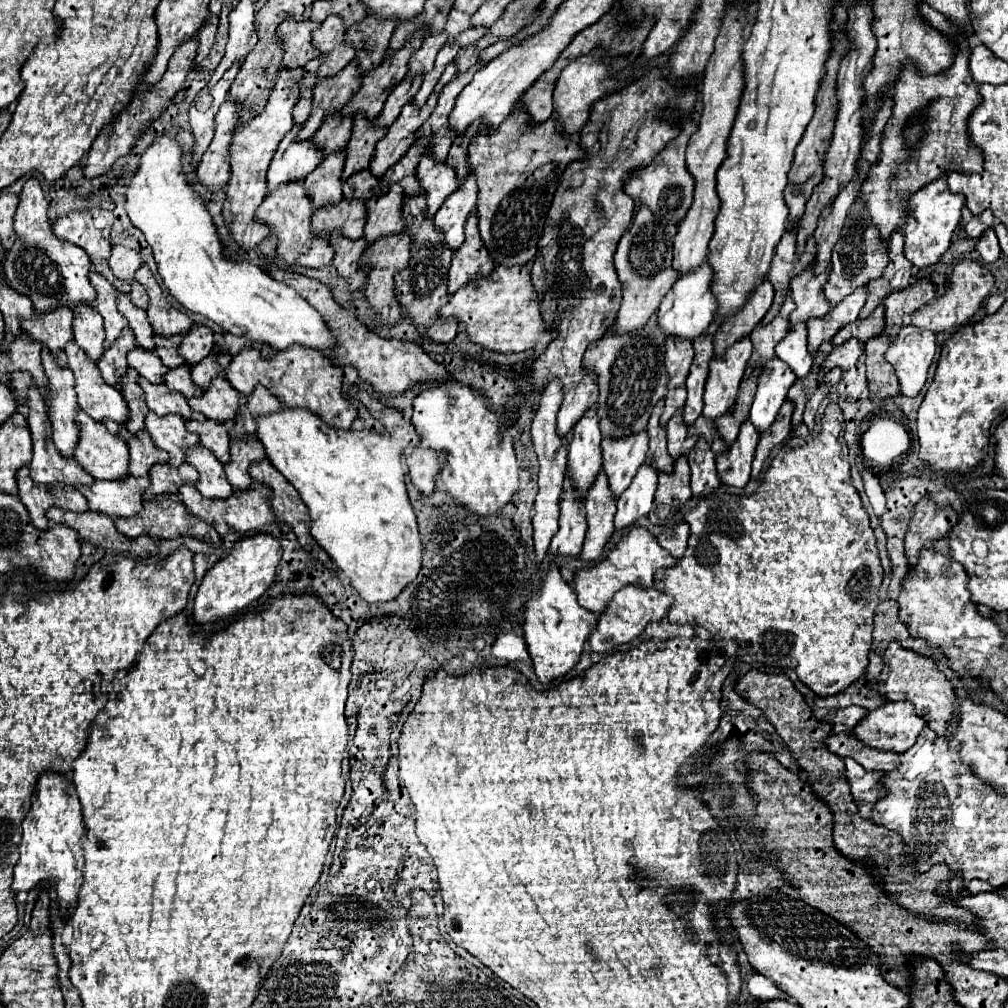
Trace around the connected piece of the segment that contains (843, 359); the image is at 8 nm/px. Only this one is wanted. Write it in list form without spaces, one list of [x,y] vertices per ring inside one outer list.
[[[848,339],[844,345],[838,345],[832,349],[832,353],[824,361],[824,371],[830,371],[834,367],[840,369],[850,369],[856,365],[858,357],[862,355],[862,345],[858,339]]]

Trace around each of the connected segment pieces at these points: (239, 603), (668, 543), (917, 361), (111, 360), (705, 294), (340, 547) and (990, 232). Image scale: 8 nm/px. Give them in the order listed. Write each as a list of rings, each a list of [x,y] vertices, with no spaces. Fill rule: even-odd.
[[[256,533],[240,539],[224,559],[214,563],[214,567],[206,571],[194,599],[194,619],[198,623],[206,623],[222,617],[232,617],[244,607],[248,607],[272,585],[280,557],[280,539],[270,533]]]
[[[680,521],[680,523],[664,529],[656,539],[666,551],[670,551],[676,559],[680,559],[682,553],[686,551],[686,543],[688,543],[688,523]]]
[[[904,323],[898,337],[886,351],[888,363],[894,367],[902,395],[916,397],[926,383],[928,369],[936,355],[936,339],[932,331]]]
[[[126,327],[120,337],[102,353],[100,361],[98,361],[98,369],[102,371],[102,377],[108,385],[118,389],[118,375],[122,375],[122,371],[128,369],[126,365],[126,353],[130,349],[134,349],[134,335],[130,331],[130,327]]]
[[[702,263],[694,271],[688,271],[686,275],[680,275],[666,299],[662,299],[660,309],[658,309],[658,323],[664,329],[666,335],[676,335],[676,337],[686,337],[694,339],[706,331],[706,327],[714,321],[716,315],[716,299],[714,293],[710,291],[714,271],[708,263]]]
[[[284,407],[282,411],[258,417],[256,435],[270,463],[300,493],[308,509],[312,537],[336,561],[340,571],[350,579],[350,585],[368,603],[396,599],[400,591],[416,579],[422,563],[422,541],[406,493],[400,445],[376,431],[330,427],[316,413],[300,407]]]
[[[994,227],[986,229],[986,233],[978,239],[976,251],[980,253],[984,263],[994,263],[1000,257],[1000,243],[998,243],[998,237],[994,233]]]

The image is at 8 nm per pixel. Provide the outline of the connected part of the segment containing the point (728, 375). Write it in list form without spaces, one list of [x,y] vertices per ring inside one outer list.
[[[742,337],[720,359],[712,357],[710,375],[704,391],[704,417],[716,419],[734,405],[750,355],[752,341],[750,337]]]

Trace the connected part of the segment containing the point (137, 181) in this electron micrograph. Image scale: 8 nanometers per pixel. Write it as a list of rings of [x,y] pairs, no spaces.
[[[154,139],[152,145],[142,153],[138,161],[138,171],[126,191],[124,207],[132,225],[144,233],[148,245],[152,247],[164,285],[186,309],[208,317],[232,335],[242,335],[252,341],[266,341],[274,351],[282,351],[292,343],[320,351],[328,351],[332,347],[334,335],[330,335],[330,329],[322,321],[320,313],[314,311],[298,293],[294,293],[290,285],[272,279],[268,273],[248,261],[234,261],[222,255],[222,241],[216,233],[212,217],[202,197],[188,185],[186,175],[182,171],[182,149],[176,139]]]

